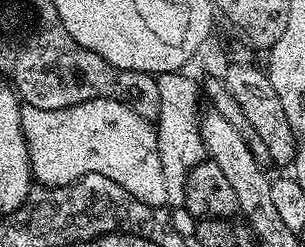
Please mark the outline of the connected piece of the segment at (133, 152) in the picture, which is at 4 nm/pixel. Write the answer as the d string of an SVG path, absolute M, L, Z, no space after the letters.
M92 99L58 111L23 105L20 117L35 183L58 188L88 174L100 173L123 186L144 204L164 206L168 195L156 128L138 113L136 108L112 99Z

